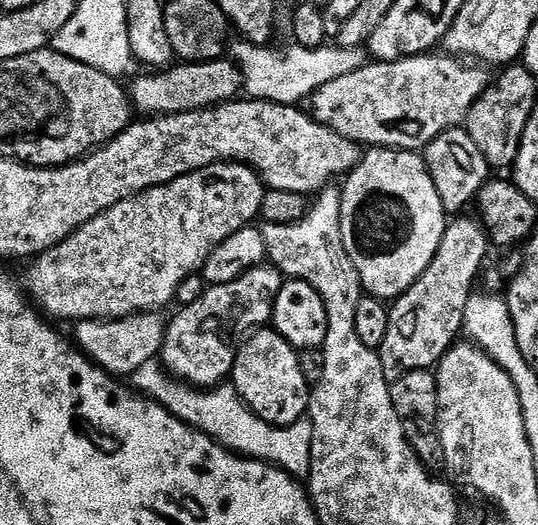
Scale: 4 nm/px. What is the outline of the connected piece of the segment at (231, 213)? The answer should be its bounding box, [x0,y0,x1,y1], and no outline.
[28,161,266,323]

